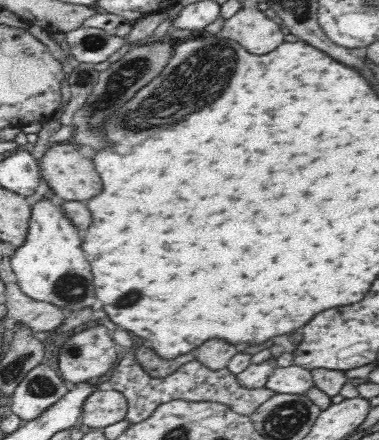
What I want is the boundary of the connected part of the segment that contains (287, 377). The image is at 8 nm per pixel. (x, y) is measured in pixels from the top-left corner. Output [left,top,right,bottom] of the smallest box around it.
[265,364,314,394]

